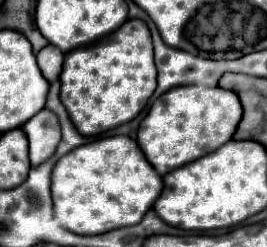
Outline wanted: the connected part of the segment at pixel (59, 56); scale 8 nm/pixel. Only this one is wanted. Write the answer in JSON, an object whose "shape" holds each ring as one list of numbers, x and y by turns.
{"shape":[[48,44,46,48,42,48,38,52,38,66,40,66,40,70,48,82,58,80,60,70,62,70,62,62,64,62,64,54,52,44]]}

